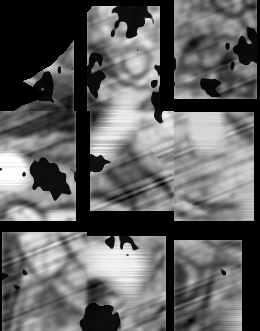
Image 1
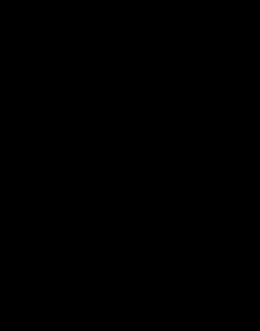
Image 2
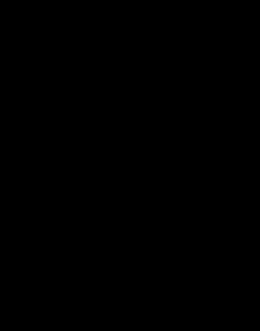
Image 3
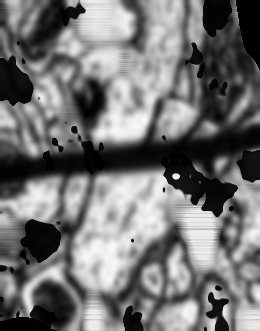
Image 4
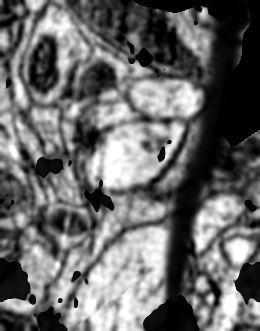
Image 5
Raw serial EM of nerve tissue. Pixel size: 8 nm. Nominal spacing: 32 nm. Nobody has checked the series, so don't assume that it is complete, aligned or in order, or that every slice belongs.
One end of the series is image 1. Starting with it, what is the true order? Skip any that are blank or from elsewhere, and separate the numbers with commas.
1, 5, 4

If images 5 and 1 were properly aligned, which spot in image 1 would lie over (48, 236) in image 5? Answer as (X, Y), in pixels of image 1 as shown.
(197, 298)

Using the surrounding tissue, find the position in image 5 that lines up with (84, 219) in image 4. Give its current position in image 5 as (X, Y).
(66, 315)

